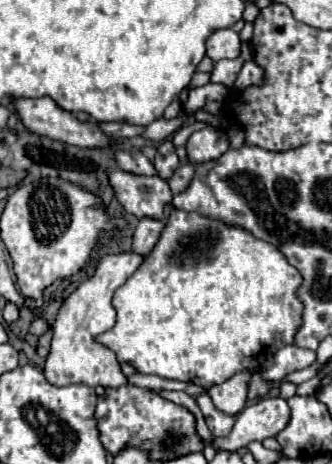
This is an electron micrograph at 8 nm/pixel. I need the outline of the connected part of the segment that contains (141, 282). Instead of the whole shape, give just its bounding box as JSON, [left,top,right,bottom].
[97,209,303,387]

